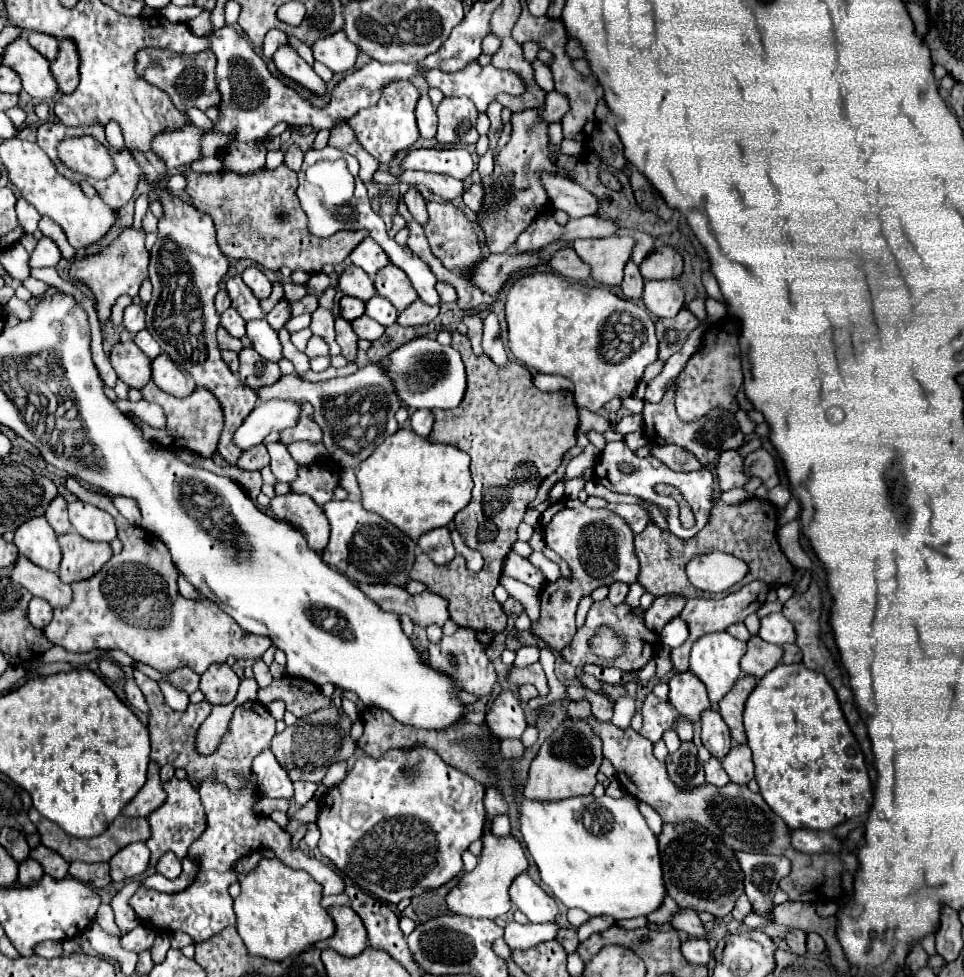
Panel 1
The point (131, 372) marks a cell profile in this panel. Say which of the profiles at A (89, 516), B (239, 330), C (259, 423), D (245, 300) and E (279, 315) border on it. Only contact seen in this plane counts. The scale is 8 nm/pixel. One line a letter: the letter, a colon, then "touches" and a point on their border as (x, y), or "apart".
A: apart
B: apart
C: apart
D: apart
E: apart

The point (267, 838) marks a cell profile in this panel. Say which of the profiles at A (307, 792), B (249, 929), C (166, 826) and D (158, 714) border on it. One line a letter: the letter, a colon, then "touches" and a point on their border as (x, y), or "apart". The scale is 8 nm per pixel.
A: apart
B: touches (305, 872)
C: touches (206, 822)
D: touches (225, 782)

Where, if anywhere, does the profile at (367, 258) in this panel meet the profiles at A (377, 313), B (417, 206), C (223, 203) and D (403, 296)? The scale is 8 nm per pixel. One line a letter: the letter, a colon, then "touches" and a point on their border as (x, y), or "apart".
A: apart
B: apart
C: touches (356, 246)
D: touches (381, 268)

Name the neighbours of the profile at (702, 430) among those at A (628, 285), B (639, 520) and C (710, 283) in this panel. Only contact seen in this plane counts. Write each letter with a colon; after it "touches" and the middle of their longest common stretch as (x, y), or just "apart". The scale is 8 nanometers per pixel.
A: apart
B: apart
C: apart

